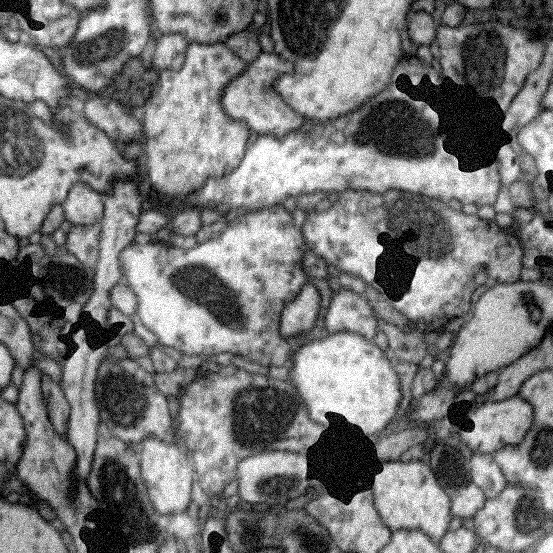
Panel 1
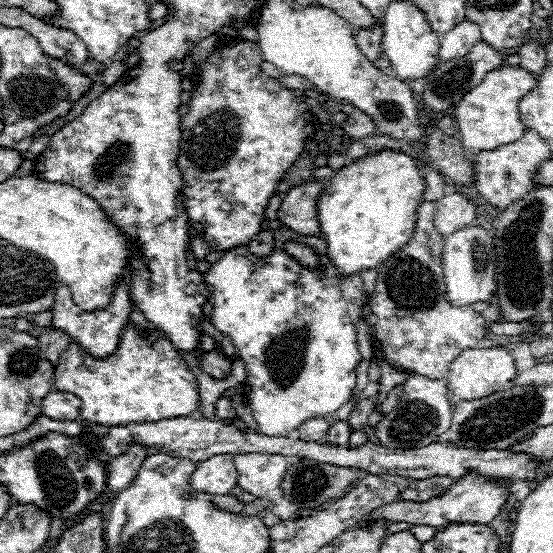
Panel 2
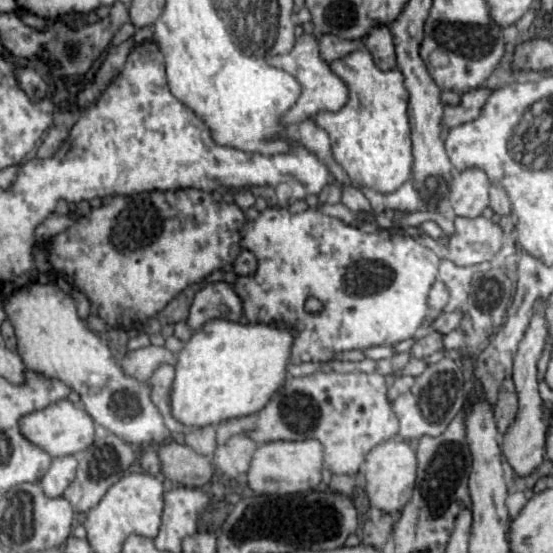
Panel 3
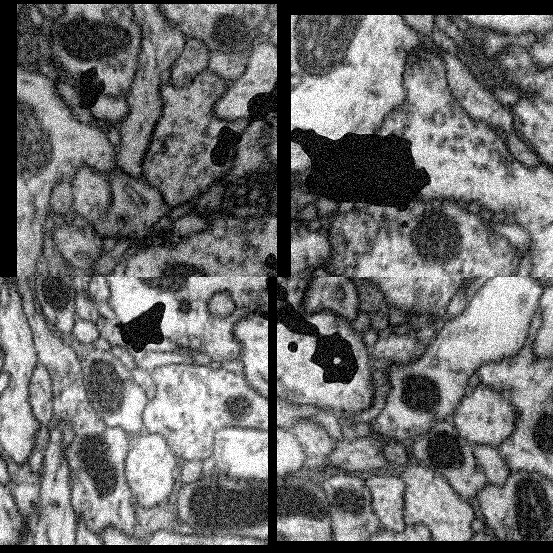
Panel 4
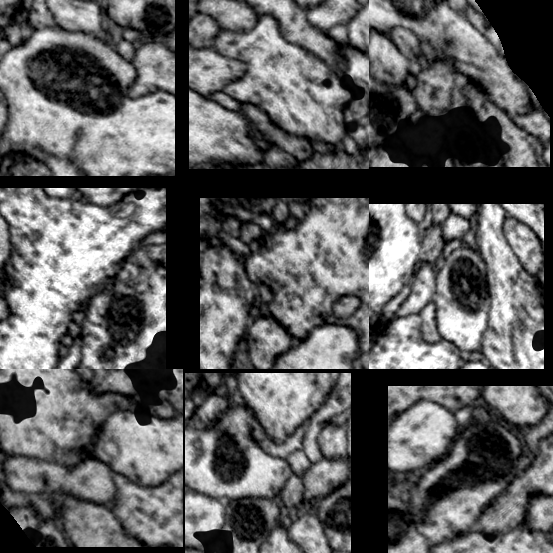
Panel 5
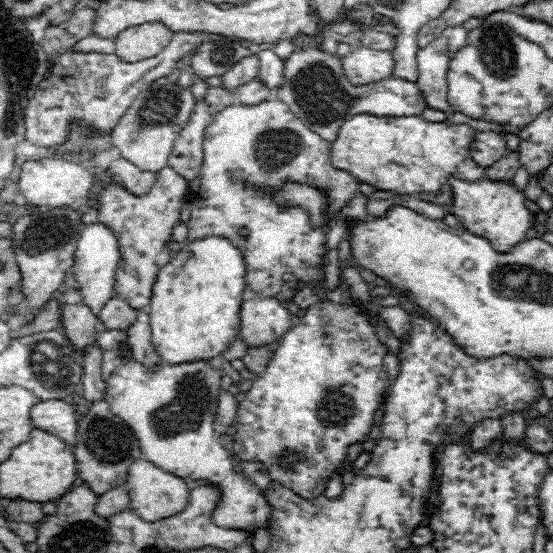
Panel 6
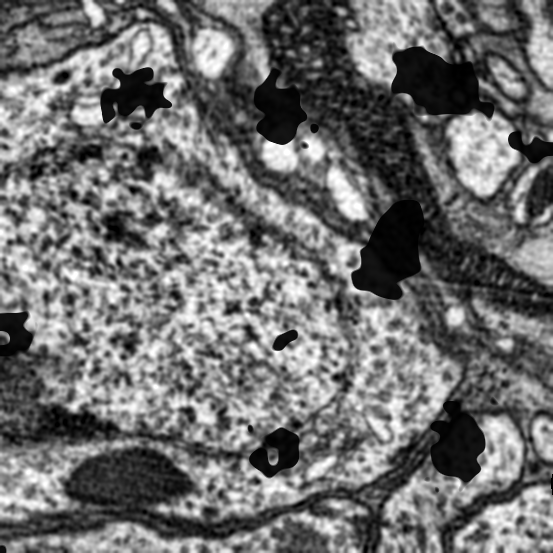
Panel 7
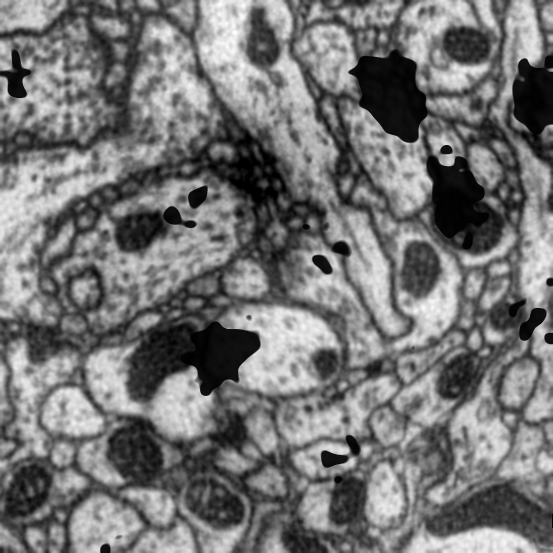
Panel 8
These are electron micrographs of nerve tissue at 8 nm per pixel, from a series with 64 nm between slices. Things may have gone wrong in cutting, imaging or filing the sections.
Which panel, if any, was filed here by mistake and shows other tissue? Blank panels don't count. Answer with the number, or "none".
7

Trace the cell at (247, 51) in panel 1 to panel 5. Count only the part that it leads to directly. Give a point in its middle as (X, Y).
(200, 31)

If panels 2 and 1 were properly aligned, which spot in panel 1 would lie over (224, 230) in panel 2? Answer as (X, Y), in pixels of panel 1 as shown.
(324, 225)

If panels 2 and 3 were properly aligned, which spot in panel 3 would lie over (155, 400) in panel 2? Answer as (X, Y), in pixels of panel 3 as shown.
(389, 145)

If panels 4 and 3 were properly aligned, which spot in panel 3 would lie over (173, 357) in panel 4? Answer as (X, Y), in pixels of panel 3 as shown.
(367, 362)

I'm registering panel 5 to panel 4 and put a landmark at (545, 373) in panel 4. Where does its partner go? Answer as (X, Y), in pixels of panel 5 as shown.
(133, 522)

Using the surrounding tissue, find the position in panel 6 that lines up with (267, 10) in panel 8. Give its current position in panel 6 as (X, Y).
(544, 274)

